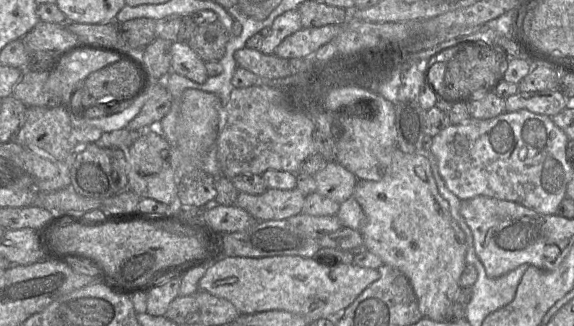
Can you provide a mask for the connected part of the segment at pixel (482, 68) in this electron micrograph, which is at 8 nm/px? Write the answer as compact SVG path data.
M482 41L460 43L460 50L447 62L430 65L426 82L446 101L465 101L477 90L496 82L503 68L504 50L498 45L488 45Z

